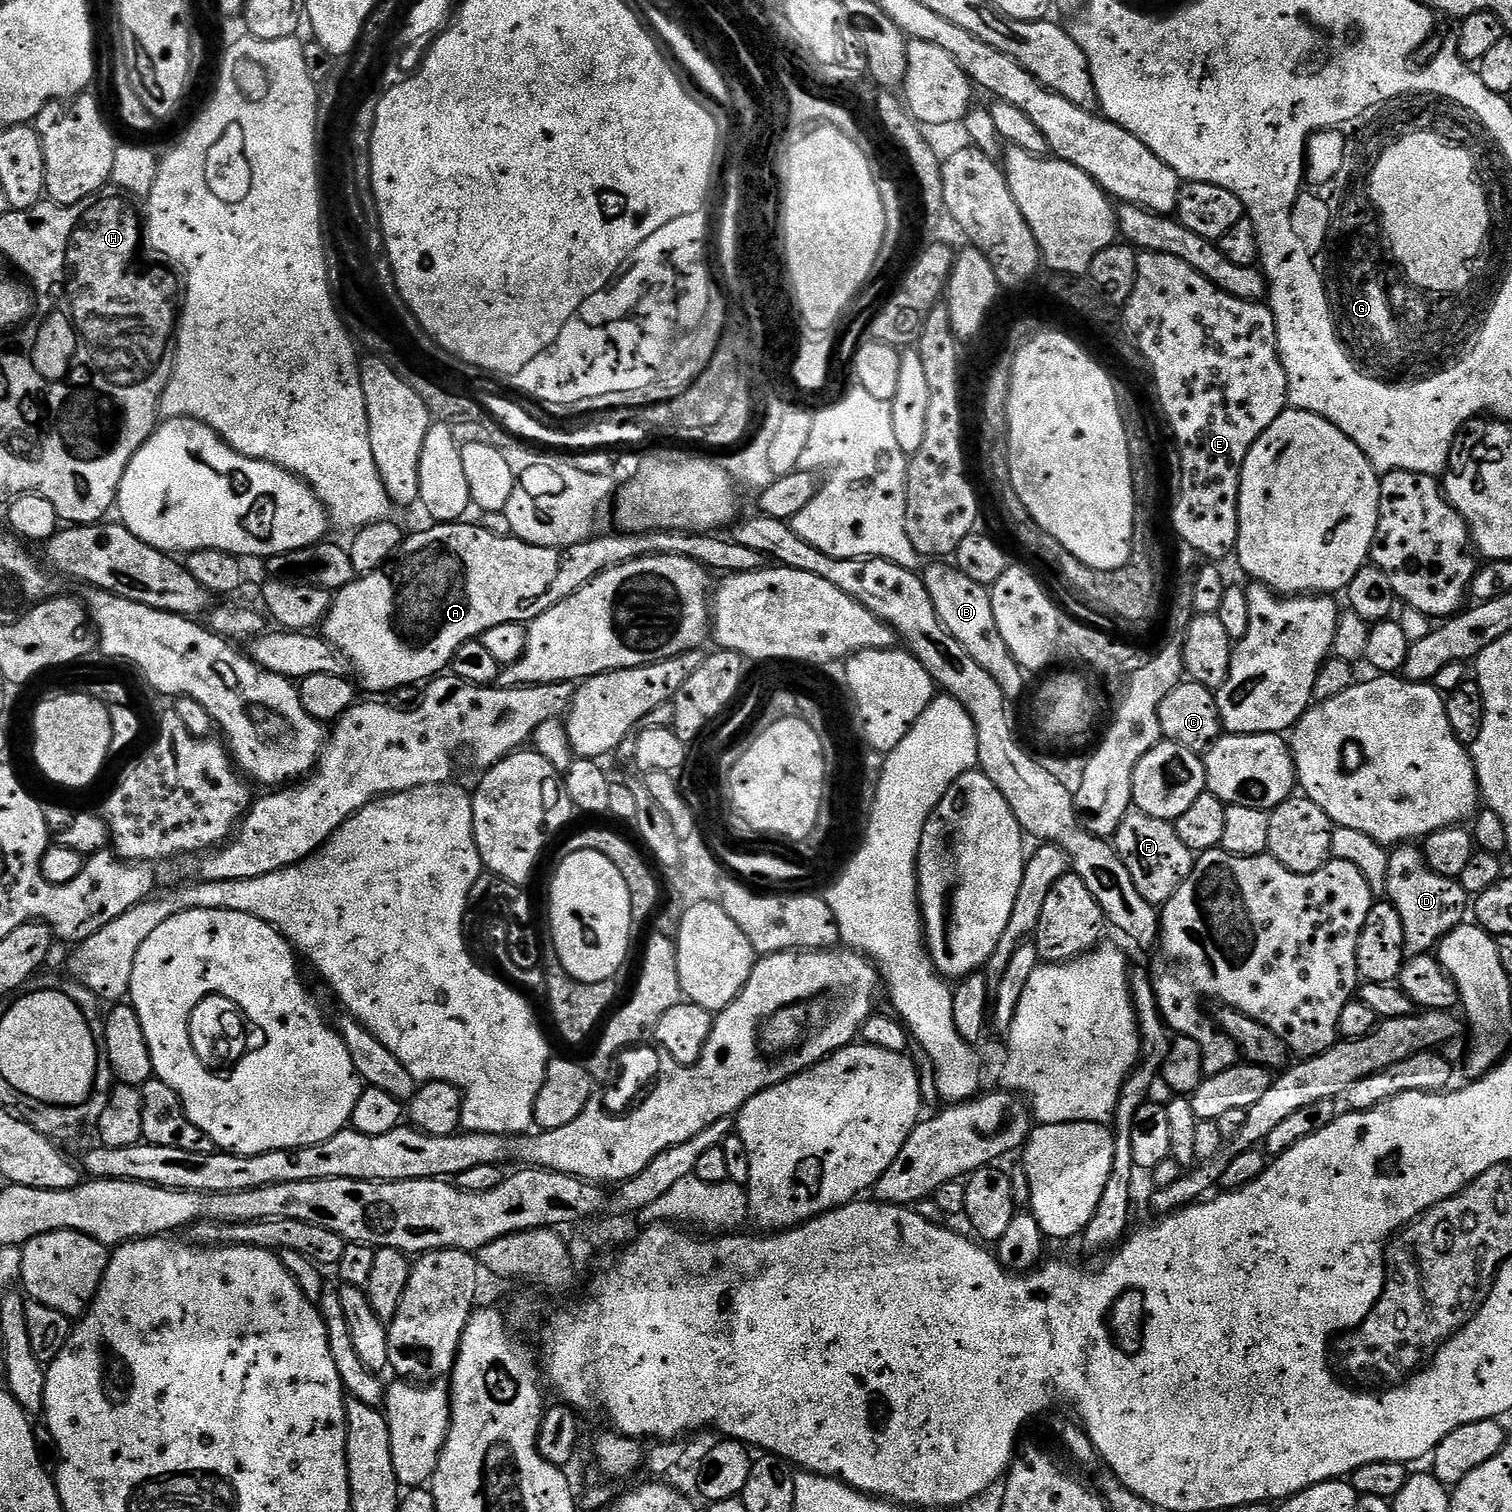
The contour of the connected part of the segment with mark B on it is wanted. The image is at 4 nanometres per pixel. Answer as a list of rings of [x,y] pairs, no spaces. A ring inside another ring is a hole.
[[[932,562],[923,569],[923,584],[930,594],[935,612],[939,620],[946,626],[954,639],[970,654],[972,660],[982,666],[997,683],[1005,700],[1015,702],[1024,690],[1025,673],[1009,652],[1002,634],[998,631],[994,621],[993,604],[989,589],[980,583],[974,582],[955,565],[948,562]]]

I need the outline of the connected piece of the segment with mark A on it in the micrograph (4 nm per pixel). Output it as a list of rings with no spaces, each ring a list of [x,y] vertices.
[[[433,523],[432,528],[424,528],[413,536],[412,533],[405,535],[403,544],[384,567],[365,576],[357,575],[333,595],[322,625],[322,636],[347,661],[351,671],[352,668],[356,671],[354,680],[360,688],[368,692],[392,692],[407,684],[423,685],[451,665],[458,646],[483,636],[493,626],[502,626],[502,622],[527,625],[551,604],[570,598],[570,594],[607,568],[622,566],[643,556],[681,556],[698,562],[712,574],[750,574],[766,564],[766,558],[758,554],[758,550],[750,550],[731,538],[723,540],[720,534],[657,530],[602,536],[598,540],[589,538],[569,548],[543,548],[522,542],[511,534],[499,536],[479,523],[468,523]]]

